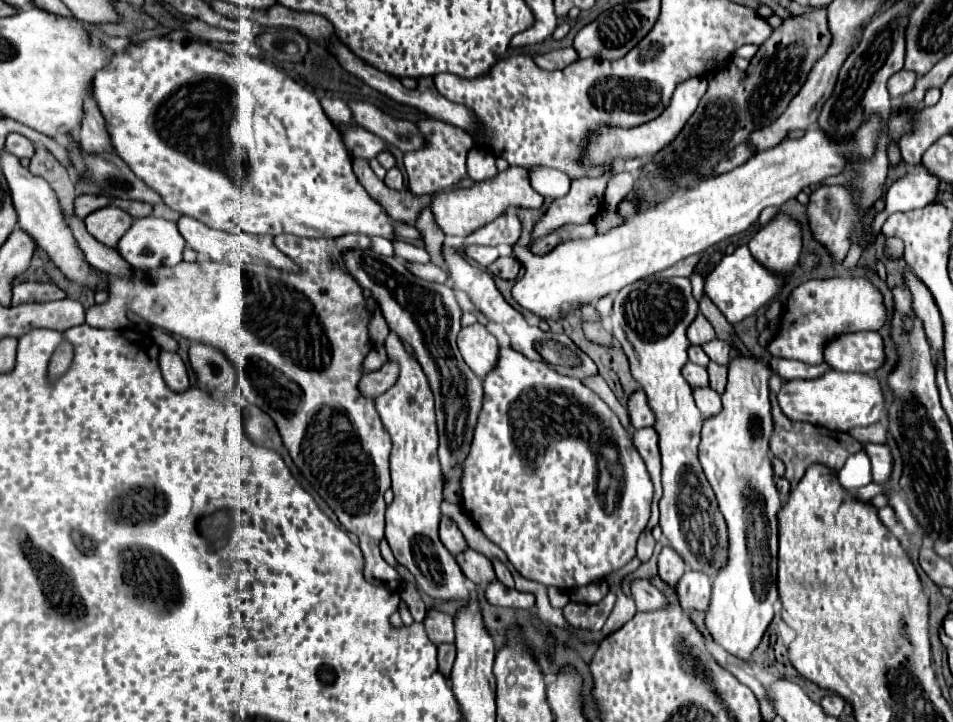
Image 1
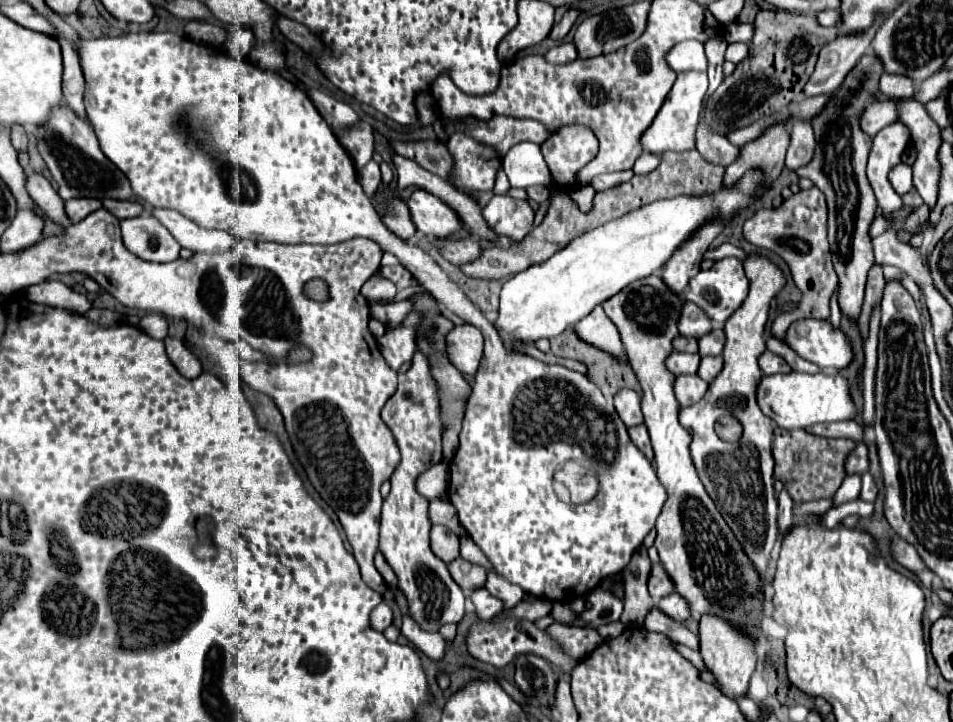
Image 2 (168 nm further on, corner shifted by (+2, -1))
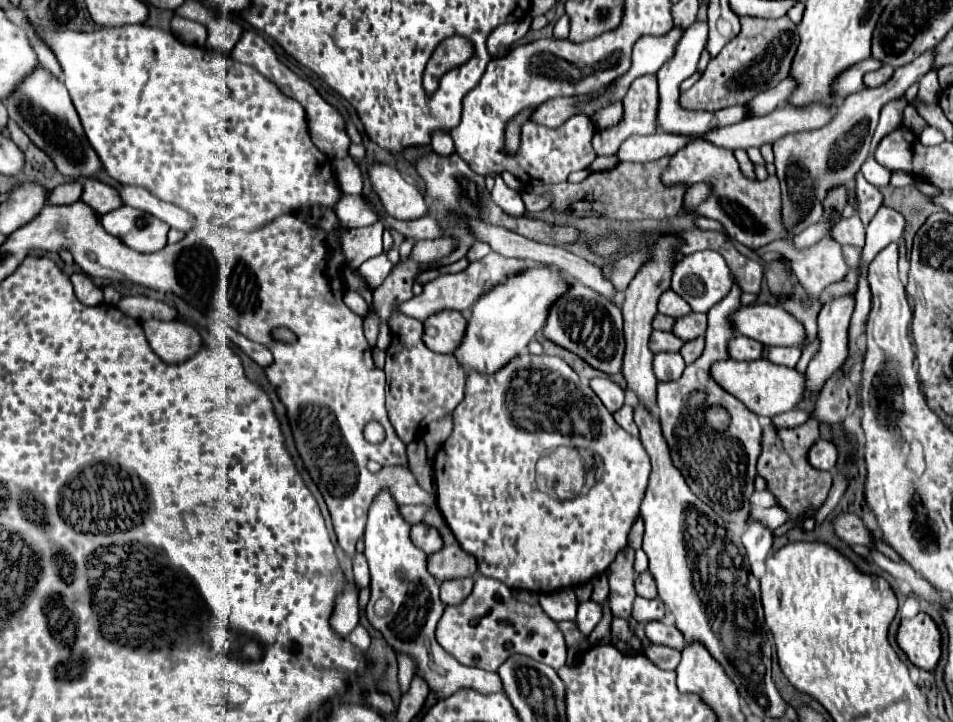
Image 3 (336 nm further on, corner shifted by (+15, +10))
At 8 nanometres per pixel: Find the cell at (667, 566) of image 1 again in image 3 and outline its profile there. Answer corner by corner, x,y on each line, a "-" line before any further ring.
643,572
637,576
635,580
635,590
637,590
637,596
643,596
643,598
657,598
657,588
655,588
655,580
649,572

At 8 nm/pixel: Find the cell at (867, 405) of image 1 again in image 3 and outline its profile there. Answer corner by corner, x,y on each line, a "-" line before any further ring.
719,360
711,368
713,380
729,390
737,400
741,400
751,412
757,416
777,416
781,412
793,410
795,404
801,402
805,392
805,376
799,374
795,368
785,368
771,364
769,360
751,360
751,362
739,362
739,360

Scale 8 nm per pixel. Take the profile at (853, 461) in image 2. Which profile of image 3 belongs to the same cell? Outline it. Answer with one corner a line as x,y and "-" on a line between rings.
817,440
809,450
807,460
817,470
833,470
837,462
837,448
827,440

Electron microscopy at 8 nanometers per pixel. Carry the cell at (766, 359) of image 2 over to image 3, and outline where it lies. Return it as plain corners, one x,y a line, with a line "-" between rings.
739,334
735,338
731,338
727,344
729,358
733,358
733,360
757,360
757,358
761,358
761,350
763,350
763,344
749,340
745,336
739,336

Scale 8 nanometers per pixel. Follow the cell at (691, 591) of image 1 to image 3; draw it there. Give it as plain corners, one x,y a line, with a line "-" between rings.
635,598
635,604
633,604
633,614
631,618
635,622
649,622
649,620
663,620
663,614
665,614
665,606
659,598
655,600
645,600
645,598

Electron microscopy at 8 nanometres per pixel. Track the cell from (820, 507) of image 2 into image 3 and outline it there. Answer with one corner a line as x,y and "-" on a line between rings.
763,490
763,492
753,492
753,498
749,498
749,500
751,500
751,506
763,506
763,508
771,508
773,504
777,504
775,496
769,494
767,490

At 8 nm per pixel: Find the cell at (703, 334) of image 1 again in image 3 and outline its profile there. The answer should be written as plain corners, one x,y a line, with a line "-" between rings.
667,290
659,298
659,312
665,314
665,316
671,316
671,318
681,318
681,316
689,314
691,310
689,310
689,304
681,296
677,296
675,292

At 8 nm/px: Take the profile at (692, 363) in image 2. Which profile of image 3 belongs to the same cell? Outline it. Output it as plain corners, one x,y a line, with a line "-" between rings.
653,330
651,338
649,338
649,348
657,354
657,352
679,352
679,348
683,346
683,342
673,336
671,332
661,332
661,330

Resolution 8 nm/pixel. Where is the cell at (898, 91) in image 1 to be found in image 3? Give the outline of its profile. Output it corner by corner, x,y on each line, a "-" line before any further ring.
883,66
875,72
867,72
865,74
865,86
867,88
877,88
881,84
885,84
885,80
889,80
889,76
893,76
893,68
891,66

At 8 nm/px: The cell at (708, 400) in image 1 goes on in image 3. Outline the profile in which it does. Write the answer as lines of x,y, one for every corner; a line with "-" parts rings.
659,352
653,356
653,372
659,382
677,380
685,370
685,362
679,352

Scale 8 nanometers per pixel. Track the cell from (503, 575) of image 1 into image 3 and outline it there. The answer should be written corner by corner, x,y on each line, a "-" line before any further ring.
485,576
475,580
473,592
467,596
465,604
445,608
437,624
437,642
457,662
489,672
497,672
513,654
529,656
555,670
565,666
567,660
567,644
559,626
549,620
539,606
531,606
527,602
517,604
505,584

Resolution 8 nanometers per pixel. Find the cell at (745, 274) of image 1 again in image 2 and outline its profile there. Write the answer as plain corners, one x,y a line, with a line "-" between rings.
726,257
726,259
720,259
716,261
710,269
704,269
700,271
688,285
688,291
686,291
686,299
696,303
698,307
704,309
704,313
712,319
712,323
716,327
722,327
728,317
744,303
744,299
748,297
748,289
750,287
750,281
744,273
744,267
742,267
742,261
736,259
736,257

